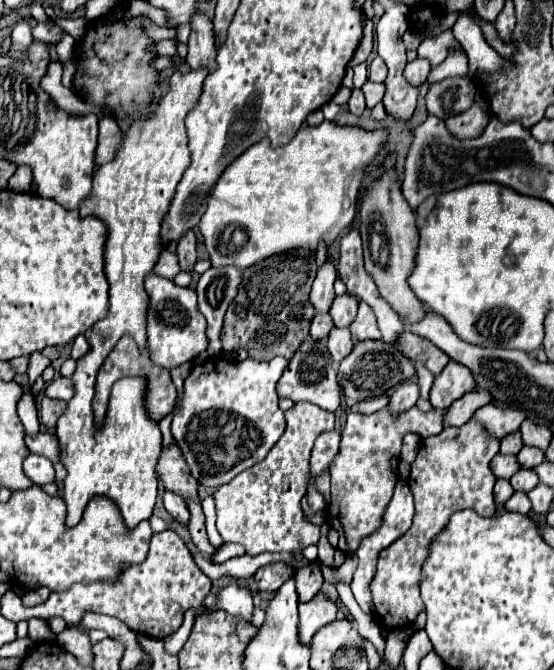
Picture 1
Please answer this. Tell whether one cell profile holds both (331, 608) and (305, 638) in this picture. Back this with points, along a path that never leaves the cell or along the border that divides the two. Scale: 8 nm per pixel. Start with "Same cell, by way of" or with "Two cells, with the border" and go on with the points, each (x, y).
Same cell, by way of (305, 637)

